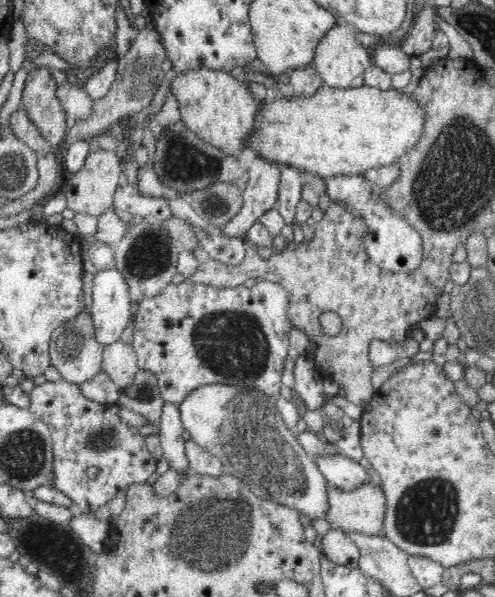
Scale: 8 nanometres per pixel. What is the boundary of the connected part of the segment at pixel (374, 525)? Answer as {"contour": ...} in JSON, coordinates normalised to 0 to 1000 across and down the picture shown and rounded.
{"contour":[[[743,804],[709,821],[691,821],[677,814],[663,817],[659,831],[667,831],[659,871],[669,888],[691,889],[703,896],[711,891],[772,894],[780,858],[774,817]]]}

